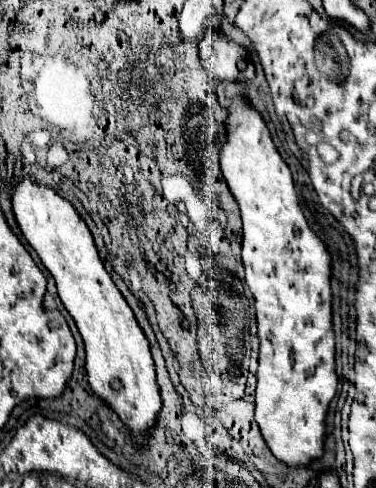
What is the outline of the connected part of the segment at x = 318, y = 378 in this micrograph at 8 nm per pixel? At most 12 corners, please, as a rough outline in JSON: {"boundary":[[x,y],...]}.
{"boundary":[[264,119],[224,179],[258,321],[256,423],[298,467],[336,393],[330,255]]}

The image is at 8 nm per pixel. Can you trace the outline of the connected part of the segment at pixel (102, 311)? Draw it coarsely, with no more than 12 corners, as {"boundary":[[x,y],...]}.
{"boundary":[[28,177],[20,231],[84,339],[92,391],[142,443],[162,407],[146,335],[66,199]]}

